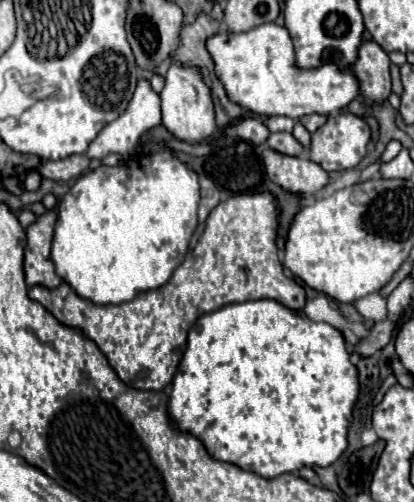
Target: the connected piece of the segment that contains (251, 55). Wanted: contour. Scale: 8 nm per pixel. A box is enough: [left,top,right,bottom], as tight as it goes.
[208,23,360,119]

